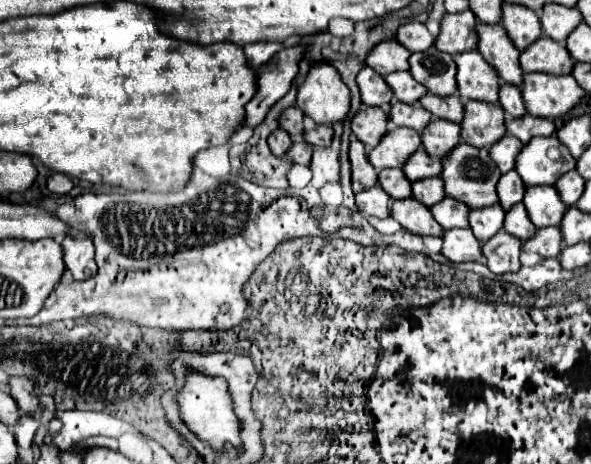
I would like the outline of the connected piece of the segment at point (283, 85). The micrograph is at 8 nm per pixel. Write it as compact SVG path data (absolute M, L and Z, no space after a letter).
M300 45L296 47L284 47L278 51L268 63L256 69L256 95L252 101L246 105L246 117L242 127L256 127L264 121L268 109L282 99L290 85L292 79L298 73L298 61L302 59L304 49Z

